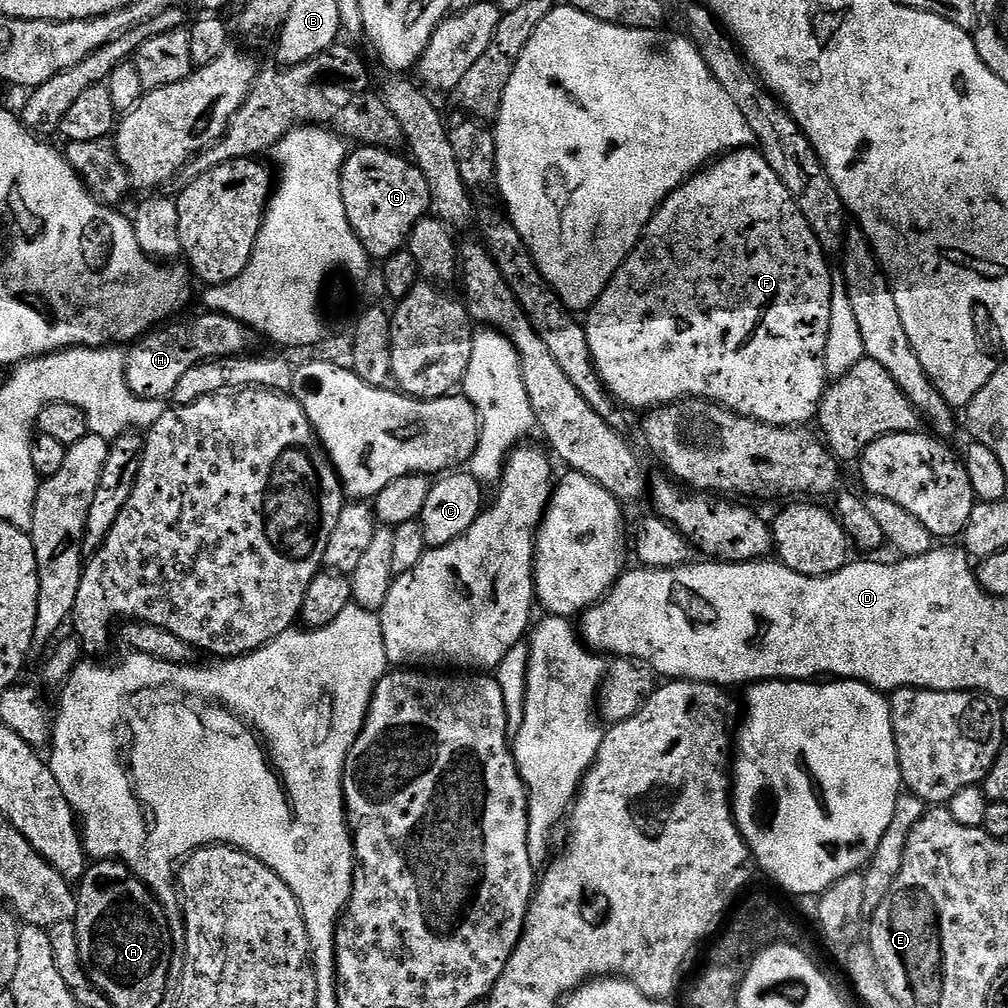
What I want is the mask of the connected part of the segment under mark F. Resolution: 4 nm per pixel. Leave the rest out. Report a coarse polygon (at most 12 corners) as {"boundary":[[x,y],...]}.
{"boundary":[[764,153],[587,313],[621,405],[815,421],[834,275]]}

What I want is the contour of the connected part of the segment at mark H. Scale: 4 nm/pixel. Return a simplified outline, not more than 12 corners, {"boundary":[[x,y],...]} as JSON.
{"boundary":[[211,310],[145,332],[128,352],[142,399],[186,370],[247,353],[250,328]]}

